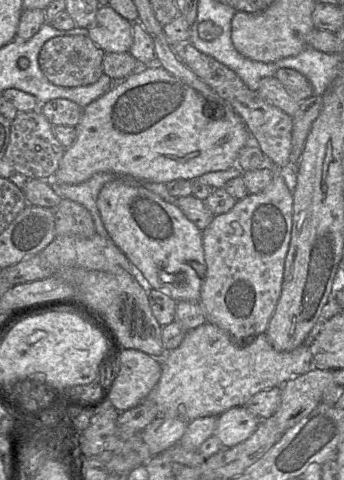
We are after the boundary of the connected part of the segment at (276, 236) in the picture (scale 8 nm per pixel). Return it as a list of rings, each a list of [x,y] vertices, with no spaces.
[[[288,166],[284,168],[273,168],[273,178],[271,183],[261,193],[248,194],[243,199],[237,200],[231,210],[224,214],[215,215],[212,222],[202,231],[202,241],[204,258],[206,263],[206,274],[202,281],[200,289],[200,298],[198,302],[201,304],[204,314],[206,316],[206,322],[212,323],[229,334],[232,340],[240,345],[248,345],[256,336],[266,333],[269,321],[275,311],[276,305],[281,295],[283,275],[284,275],[284,263],[286,255],[289,249],[291,241],[292,223],[293,223],[293,192],[286,182],[286,175],[290,180],[296,179],[294,171]]]

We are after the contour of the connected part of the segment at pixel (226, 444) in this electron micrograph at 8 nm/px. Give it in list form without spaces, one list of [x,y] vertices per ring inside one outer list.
[[[235,406],[217,417],[214,435],[220,440],[222,448],[231,448],[248,439],[259,421],[245,406]]]

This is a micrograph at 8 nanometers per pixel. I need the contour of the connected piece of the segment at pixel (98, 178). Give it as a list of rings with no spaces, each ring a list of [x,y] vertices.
[[[105,172],[98,173],[87,181],[76,185],[51,181],[51,187],[62,199],[71,200],[85,207],[93,218],[96,234],[104,238],[109,238],[98,211],[97,198],[102,187],[115,178],[118,177]]]

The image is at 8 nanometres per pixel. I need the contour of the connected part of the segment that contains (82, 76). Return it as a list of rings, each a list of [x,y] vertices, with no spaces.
[[[59,36],[49,39],[39,53],[39,66],[45,77],[54,85],[72,88],[96,83],[103,73],[105,52],[89,36]]]

